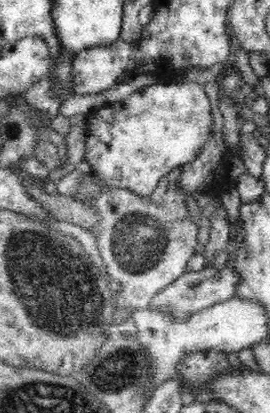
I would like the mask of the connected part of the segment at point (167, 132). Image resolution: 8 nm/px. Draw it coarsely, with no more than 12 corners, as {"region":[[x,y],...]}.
{"region":[[203,86],[93,104],[83,158],[105,190],[153,194],[213,126]]}

